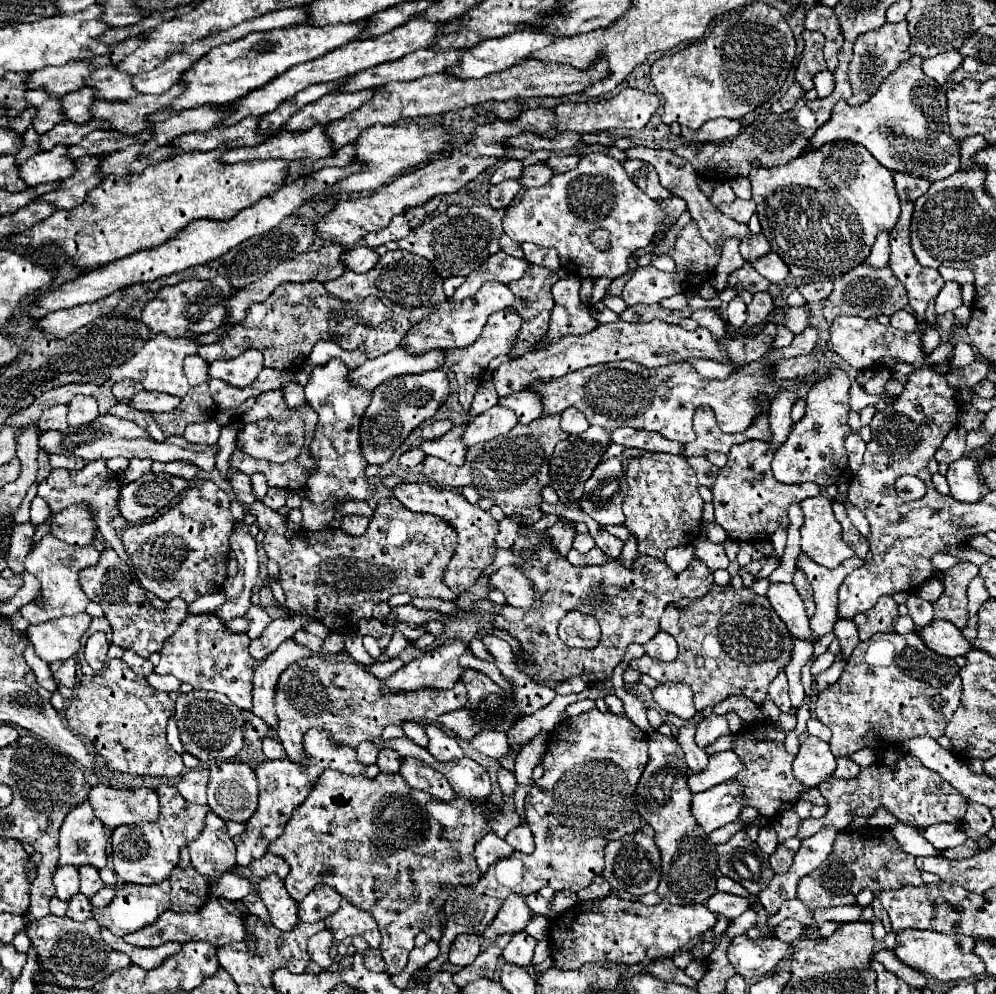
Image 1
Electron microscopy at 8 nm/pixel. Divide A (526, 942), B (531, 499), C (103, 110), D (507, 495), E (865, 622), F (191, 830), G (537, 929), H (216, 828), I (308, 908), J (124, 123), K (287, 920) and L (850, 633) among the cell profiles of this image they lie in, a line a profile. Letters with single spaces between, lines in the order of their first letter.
A
B D
C J
E
F
G
H
I
K
L

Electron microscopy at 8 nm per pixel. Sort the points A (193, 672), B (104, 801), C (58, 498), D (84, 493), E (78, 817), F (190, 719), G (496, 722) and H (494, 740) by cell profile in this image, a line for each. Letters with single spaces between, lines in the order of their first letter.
A
B
C D
E
F
G
H

